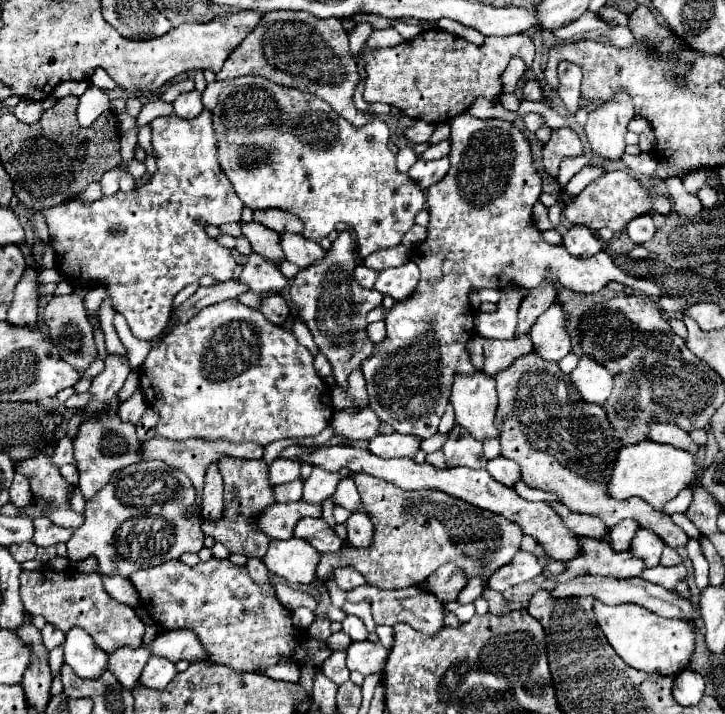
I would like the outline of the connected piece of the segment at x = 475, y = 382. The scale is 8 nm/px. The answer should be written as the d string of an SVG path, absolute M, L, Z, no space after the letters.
M482 371L474 375L456 375L450 401L456 411L456 423L470 431L478 441L500 437L500 429L494 423L498 399L496 383Z

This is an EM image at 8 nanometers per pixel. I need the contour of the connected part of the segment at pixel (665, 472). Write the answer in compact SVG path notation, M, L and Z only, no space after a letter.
M642 441L638 445L628 445L618 451L612 477L608 481L608 493L614 499L630 499L640 497L646 503L650 503L654 509L662 509L666 501L676 497L690 481L694 481L696 471L704 463L706 447L700 447L698 459L694 461L692 453L684 449L676 449L670 445L654 443L654 441Z

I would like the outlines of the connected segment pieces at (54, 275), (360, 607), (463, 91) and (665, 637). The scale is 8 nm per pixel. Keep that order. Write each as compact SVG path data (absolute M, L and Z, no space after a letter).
M42 269L38 271L38 283L58 283L62 279L62 275L58 273L58 269Z
M344 601L342 611L360 617L360 619L364 621L364 625L366 625L366 629L368 629L370 633L376 631L376 623L372 621L372 613L370 613L370 603L368 603L368 601L362 601L362 603L350 603L350 601Z
M428 29L422 31L412 41L404 41L396 47L386 49L370 49L364 55L364 69L366 69L366 89L364 89L364 101L366 103L388 103L392 107L398 107L402 113L414 119L422 119L428 123L440 123L450 121L458 113L464 113L470 109L474 99L486 97L490 101L502 97L502 81L500 75L504 73L508 61L512 57L522 57L526 65L532 65L534 59L534 43L528 35L510 35L510 37L486 37L486 43L482 47L456 37L452 33L446 33L442 29Z
M594 601L594 613L608 643L630 667L660 675L678 675L690 667L696 647L696 631L690 619L664 619L634 603L608 607L602 601Z

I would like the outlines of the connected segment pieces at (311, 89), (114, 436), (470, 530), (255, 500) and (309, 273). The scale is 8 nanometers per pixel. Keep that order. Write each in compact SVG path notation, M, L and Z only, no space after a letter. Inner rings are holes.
M270 11L258 27L234 49L224 61L218 79L234 79L242 75L262 75L278 85L296 87L324 99L340 117L350 121L354 127L366 125L374 119L374 113L360 111L354 107L354 91L360 83L356 59L350 53L348 33L340 19L320 19L312 13L302 11Z
M108 355L106 369L92 381L92 387L88 389L92 393L90 405L86 405L84 409L88 419L80 425L74 439L74 457L76 457L74 461L80 473L78 487L86 499L94 497L96 491L100 491L106 485L106 481L110 481L114 471L142 461L142 457L138 457L138 445L142 445L142 441L136 437L136 425L126 423L118 417L120 407L118 391L122 389L130 371L132 369L128 365L128 359Z
M356 475L356 487L374 523L374 543L368 549L342 547L336 553L322 555L316 569L316 577L320 579L338 567L350 565L364 573L370 585L400 589L424 581L446 563L456 563L468 579L488 579L520 549L522 529L518 525L448 493L436 489L404 491L382 479L368 479L368 475Z
M222 457L218 461L220 473L224 477L224 511L218 521L204 521L202 531L204 535L214 537L214 541L220 541L230 553L242 553L246 557L264 557L270 537L258 533L252 529L250 521L262 513L262 509L276 503L274 499L274 485L268 479L268 463L264 459L234 459L234 457ZM234 493L238 493L238 501L234 501Z
M342 231L340 237L332 243L328 255L308 269L302 269L290 287L290 301L296 305L298 315L310 327L318 349L328 357L334 369L334 379L340 387L346 385L346 379L354 367L360 367L366 357L372 355L374 343L366 335L366 315L376 309L384 295L374 291L364 291L352 277L356 267L352 233Z

